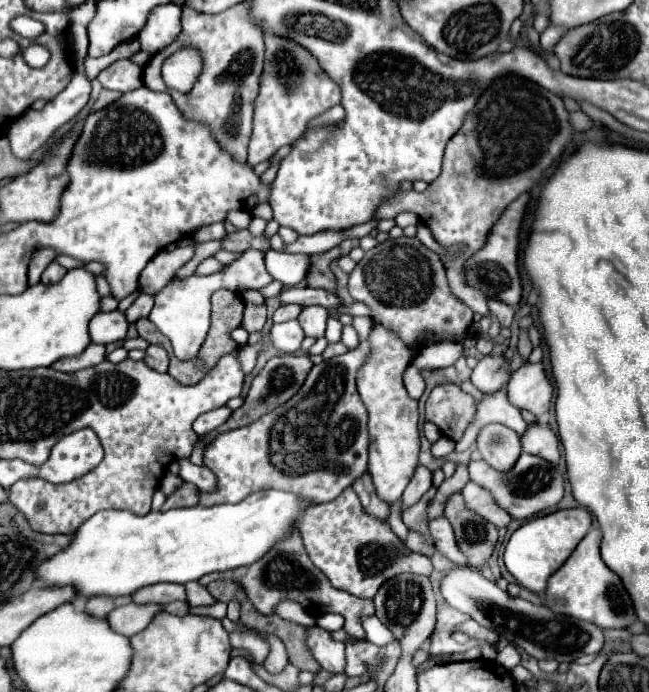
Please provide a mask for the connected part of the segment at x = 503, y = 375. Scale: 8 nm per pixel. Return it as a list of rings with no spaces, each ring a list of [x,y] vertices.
[[[485,356],[479,360],[479,364],[473,368],[471,382],[481,394],[493,394],[501,390],[509,380],[509,370],[503,364],[503,356]]]

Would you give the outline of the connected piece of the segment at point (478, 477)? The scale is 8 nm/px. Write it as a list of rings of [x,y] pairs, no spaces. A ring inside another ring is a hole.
[[[525,452],[507,472],[499,472],[499,470],[495,472],[495,468],[491,468],[485,460],[469,462],[469,478],[477,486],[485,488],[493,496],[495,504],[503,508],[511,518],[517,518],[517,520],[537,516],[539,512],[555,506],[563,498],[563,476],[557,472],[557,466],[549,464],[547,460],[543,462],[543,458],[525,454]]]

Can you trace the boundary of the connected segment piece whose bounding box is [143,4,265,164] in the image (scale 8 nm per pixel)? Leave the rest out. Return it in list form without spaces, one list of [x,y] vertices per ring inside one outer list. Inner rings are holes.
[[[247,4],[233,6],[221,14],[199,14],[187,6],[183,6],[181,18],[181,34],[173,44],[153,54],[149,66],[143,70],[143,84],[151,90],[167,90],[161,78],[163,62],[181,48],[195,48],[203,56],[203,70],[197,76],[197,82],[189,94],[171,92],[175,106],[187,120],[203,122],[211,128],[217,144],[229,152],[237,162],[247,162],[247,144],[251,138],[251,122],[253,122],[253,104],[259,90],[259,76],[263,70],[263,32],[247,14]]]

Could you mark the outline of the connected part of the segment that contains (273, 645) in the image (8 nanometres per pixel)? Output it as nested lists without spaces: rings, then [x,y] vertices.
[[[261,634],[263,640],[269,644],[269,654],[263,662],[265,670],[271,672],[271,674],[279,674],[285,666],[287,666],[287,652],[283,648],[283,642],[277,638],[277,636],[271,636],[271,634]]]

